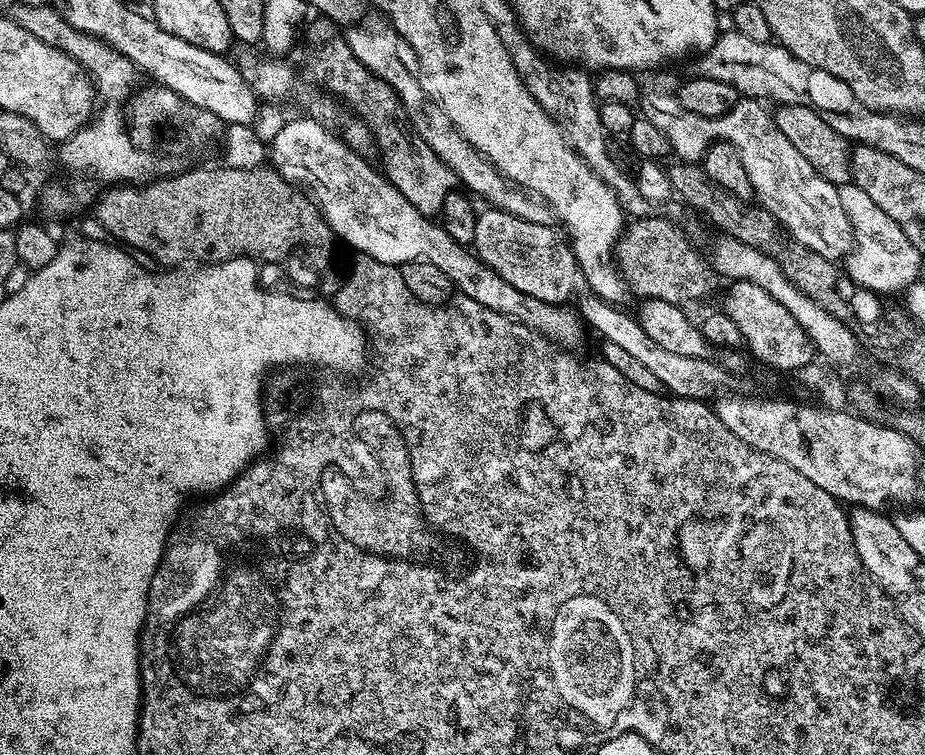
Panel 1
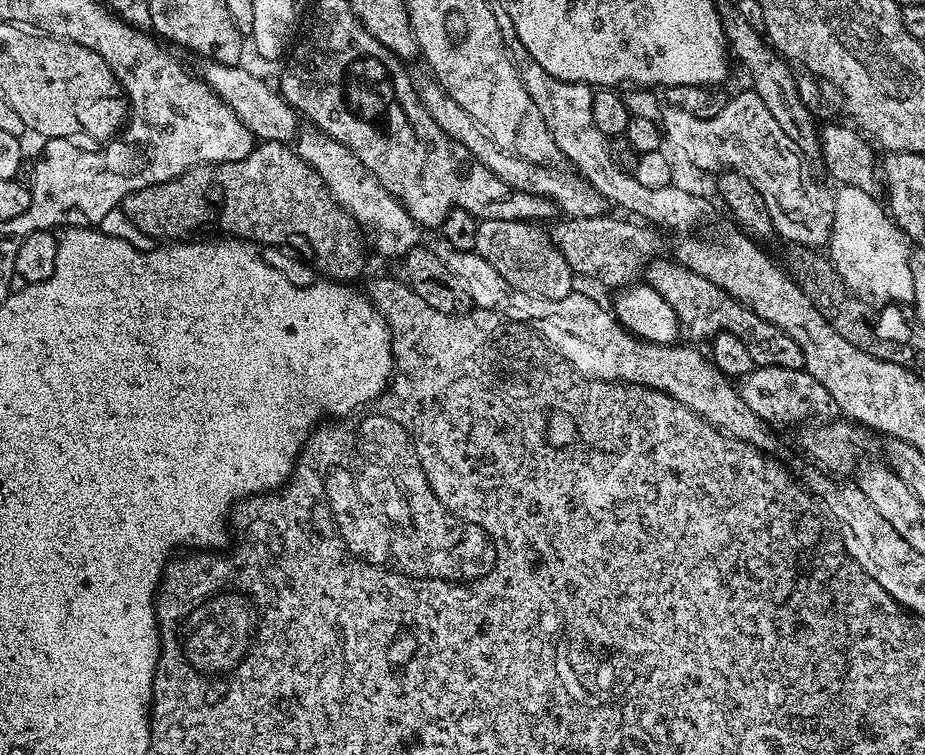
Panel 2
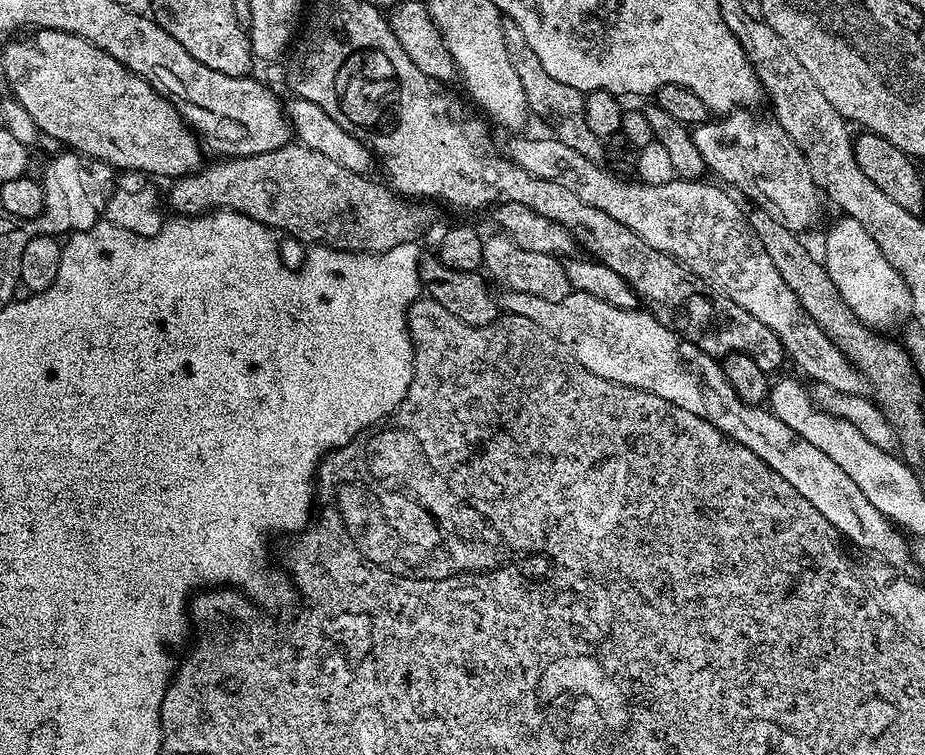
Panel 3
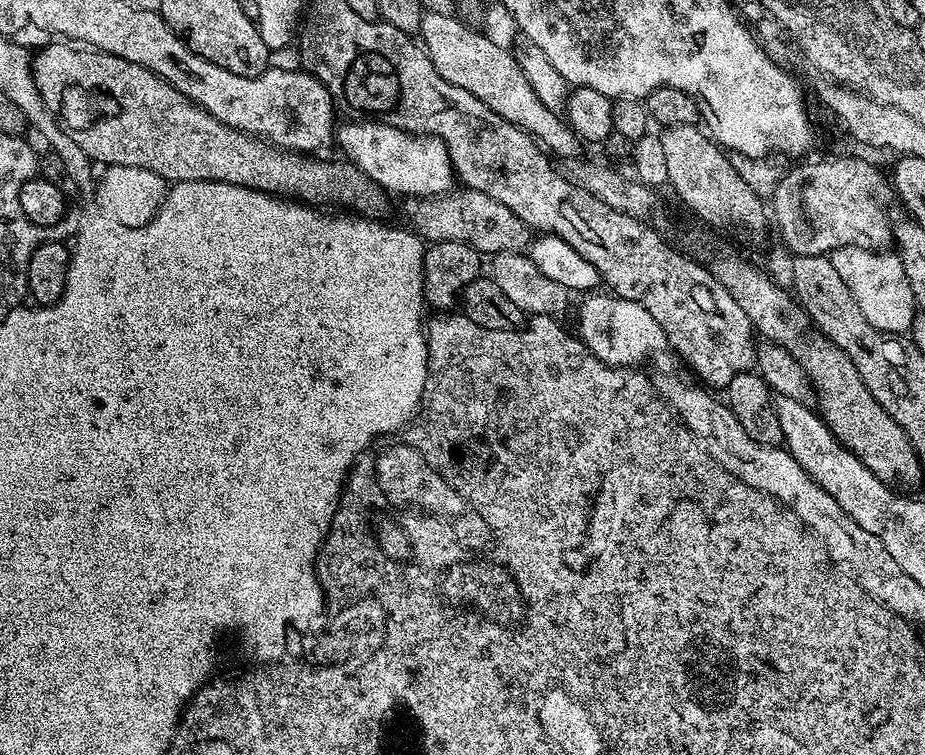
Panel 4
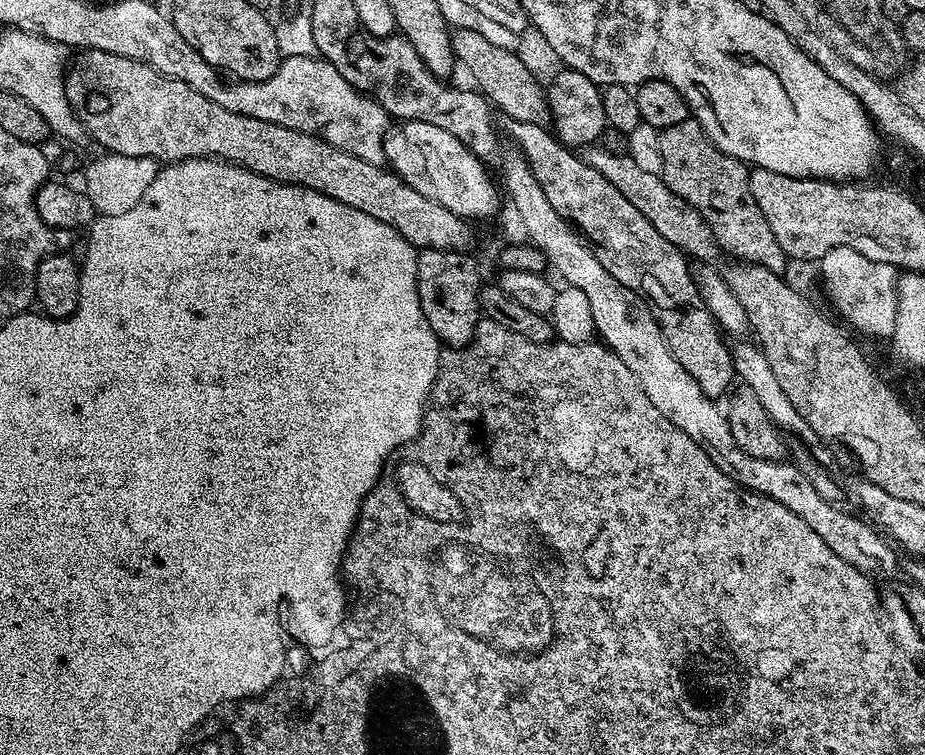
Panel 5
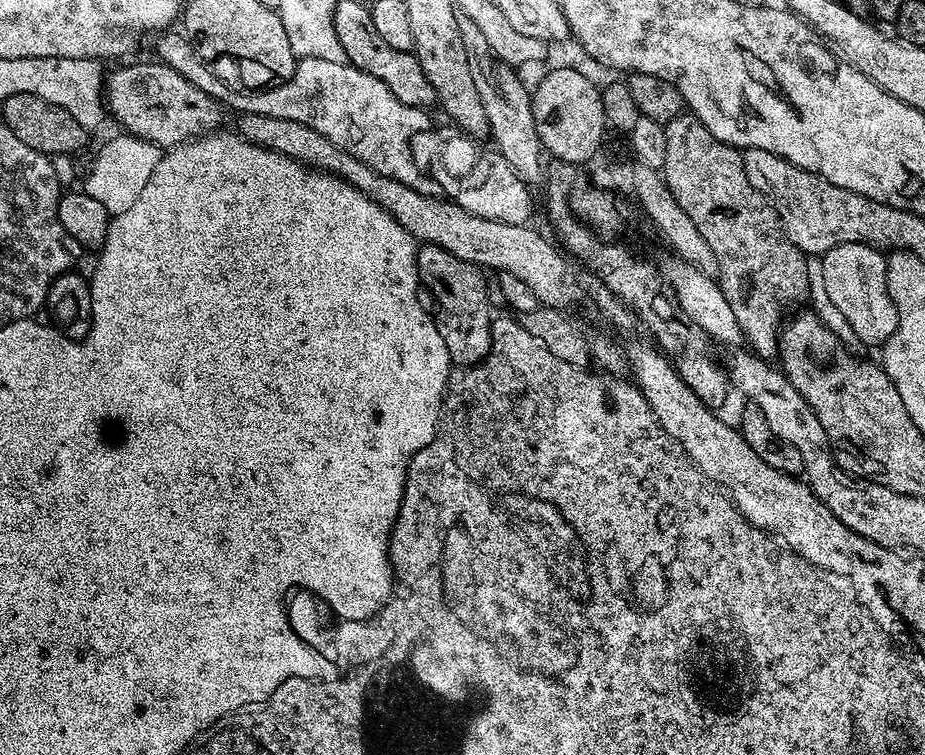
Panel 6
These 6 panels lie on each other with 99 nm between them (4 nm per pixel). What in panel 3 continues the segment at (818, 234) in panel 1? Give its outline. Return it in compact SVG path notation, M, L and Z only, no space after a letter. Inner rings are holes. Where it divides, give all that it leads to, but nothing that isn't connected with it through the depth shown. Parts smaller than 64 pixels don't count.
M737 110L723 118L712 118L706 124L695 125L690 132L694 146L698 154L702 154L705 169L713 172L717 181L733 184L728 186L749 196L755 207L766 210L766 214L786 226L786 230L804 234L815 222L822 201L821 193L812 181L810 166L802 150L794 146L790 134L786 134L775 119L759 120L752 112L755 111Z

